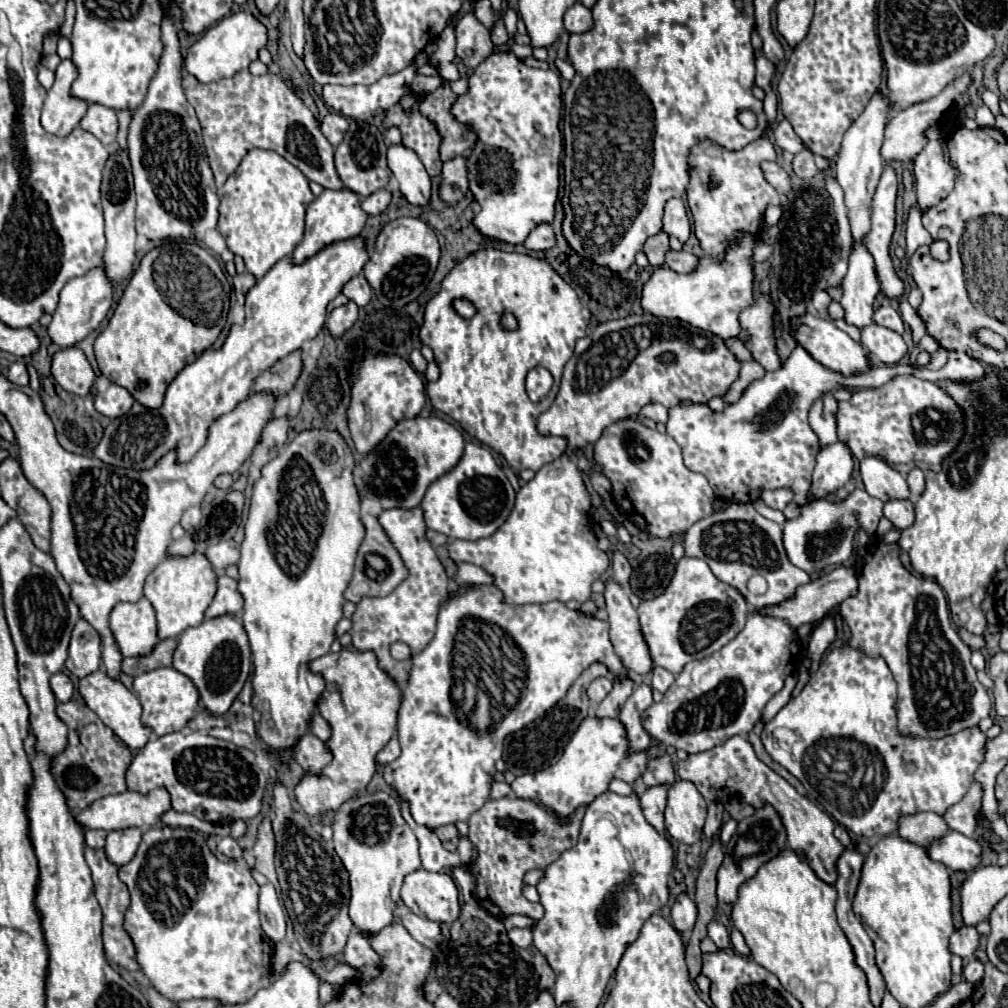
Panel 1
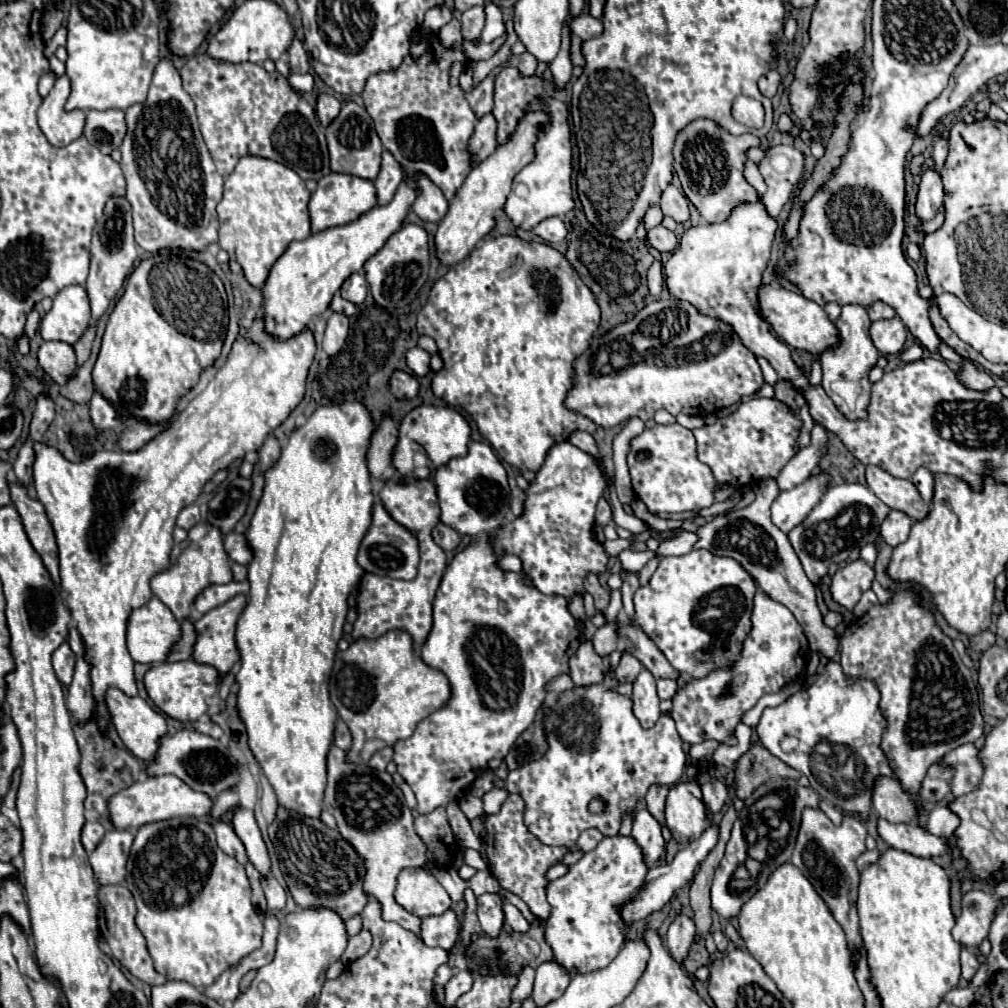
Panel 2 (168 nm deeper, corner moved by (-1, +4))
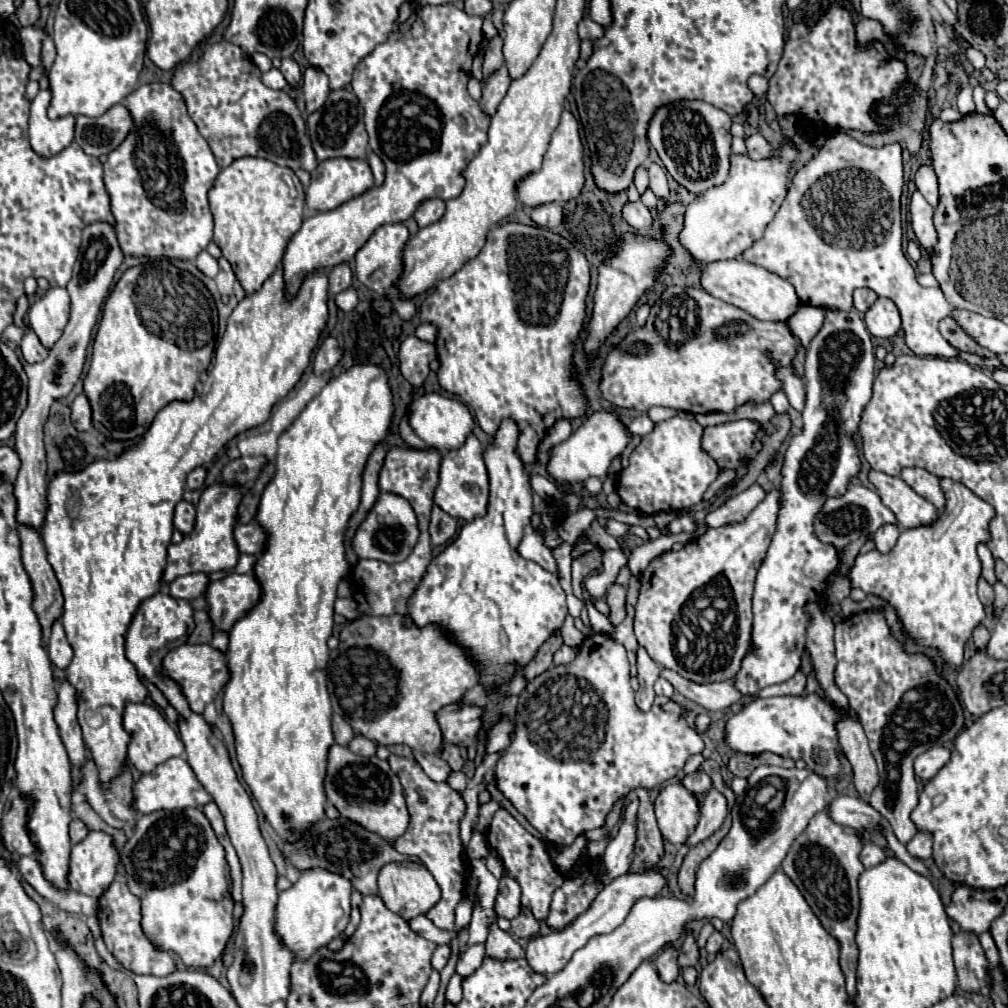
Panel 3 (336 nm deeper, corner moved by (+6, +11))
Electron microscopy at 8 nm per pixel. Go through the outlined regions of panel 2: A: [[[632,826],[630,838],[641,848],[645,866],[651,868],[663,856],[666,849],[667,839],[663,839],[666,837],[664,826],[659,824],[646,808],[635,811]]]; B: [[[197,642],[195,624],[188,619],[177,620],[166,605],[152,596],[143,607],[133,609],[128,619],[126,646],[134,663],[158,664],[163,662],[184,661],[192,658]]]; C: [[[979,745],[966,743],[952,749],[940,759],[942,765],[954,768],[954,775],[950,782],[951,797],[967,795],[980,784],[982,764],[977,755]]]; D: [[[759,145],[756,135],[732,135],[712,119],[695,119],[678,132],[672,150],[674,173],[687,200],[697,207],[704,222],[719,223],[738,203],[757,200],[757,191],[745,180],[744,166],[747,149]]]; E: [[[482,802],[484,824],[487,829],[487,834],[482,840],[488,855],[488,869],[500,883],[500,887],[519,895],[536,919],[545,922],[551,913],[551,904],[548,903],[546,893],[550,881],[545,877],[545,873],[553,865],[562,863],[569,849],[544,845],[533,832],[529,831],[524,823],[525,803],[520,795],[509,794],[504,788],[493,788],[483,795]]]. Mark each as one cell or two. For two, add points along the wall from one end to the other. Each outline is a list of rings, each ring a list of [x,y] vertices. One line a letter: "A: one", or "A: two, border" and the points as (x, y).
A: one
B: two, border (182, 620), (180, 624), (181, 636), (170, 649), (167, 660)
C: one
D: one
E: two, border (509, 794), (498, 811), (484, 814)

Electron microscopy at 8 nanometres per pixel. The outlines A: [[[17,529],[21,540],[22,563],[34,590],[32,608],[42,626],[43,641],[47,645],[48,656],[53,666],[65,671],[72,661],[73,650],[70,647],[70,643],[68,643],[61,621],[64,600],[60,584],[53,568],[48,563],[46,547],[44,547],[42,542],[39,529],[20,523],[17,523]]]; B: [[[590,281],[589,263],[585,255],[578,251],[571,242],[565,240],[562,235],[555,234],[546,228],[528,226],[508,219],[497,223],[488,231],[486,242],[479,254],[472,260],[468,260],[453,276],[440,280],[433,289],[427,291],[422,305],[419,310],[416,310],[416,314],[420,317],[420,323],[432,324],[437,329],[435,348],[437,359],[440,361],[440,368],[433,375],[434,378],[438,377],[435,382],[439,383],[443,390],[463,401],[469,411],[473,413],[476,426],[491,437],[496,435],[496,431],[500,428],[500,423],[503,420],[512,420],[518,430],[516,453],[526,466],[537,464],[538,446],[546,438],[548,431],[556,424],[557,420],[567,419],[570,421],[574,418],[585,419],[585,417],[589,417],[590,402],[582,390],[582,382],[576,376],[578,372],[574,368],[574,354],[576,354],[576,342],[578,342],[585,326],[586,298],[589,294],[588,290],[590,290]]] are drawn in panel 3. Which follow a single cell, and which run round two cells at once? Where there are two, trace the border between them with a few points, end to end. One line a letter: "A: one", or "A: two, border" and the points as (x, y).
A: two, border (60, 619), (51, 626), (50, 635), (46, 643)
B: one

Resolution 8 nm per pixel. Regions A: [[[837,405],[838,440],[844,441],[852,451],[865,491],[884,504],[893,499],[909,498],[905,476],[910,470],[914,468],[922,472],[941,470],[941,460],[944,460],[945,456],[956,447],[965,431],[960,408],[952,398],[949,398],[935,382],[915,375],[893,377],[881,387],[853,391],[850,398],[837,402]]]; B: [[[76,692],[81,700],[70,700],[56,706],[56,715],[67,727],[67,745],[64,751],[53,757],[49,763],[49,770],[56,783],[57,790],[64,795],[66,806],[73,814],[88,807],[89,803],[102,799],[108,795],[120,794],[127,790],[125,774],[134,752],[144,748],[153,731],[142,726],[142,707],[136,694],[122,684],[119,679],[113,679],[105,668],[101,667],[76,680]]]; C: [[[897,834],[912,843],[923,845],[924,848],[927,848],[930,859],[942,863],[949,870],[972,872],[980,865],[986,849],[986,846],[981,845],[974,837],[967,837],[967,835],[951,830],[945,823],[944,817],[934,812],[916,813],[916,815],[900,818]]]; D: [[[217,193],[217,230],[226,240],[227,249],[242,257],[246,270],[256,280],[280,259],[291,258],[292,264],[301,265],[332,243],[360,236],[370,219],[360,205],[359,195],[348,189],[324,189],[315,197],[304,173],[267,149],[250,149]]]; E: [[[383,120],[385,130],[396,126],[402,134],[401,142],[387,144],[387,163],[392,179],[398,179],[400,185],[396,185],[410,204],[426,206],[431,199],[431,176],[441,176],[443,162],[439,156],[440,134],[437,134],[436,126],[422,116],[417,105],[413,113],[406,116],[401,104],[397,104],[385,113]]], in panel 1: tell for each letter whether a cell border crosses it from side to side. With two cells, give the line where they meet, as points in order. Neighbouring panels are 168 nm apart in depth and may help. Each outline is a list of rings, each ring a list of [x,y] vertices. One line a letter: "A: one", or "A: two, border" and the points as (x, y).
A: two, border (856, 461), (866, 455), (877, 456), (905, 475)
B: two, border (81, 699), (107, 726), (134, 751)
C: two, border (950, 829), (946, 834), (926, 847)
D: two, border (315, 197), (305, 207), (304, 229), (301, 239), (291, 251), (291, 257)
E: two, border (401, 141), (417, 154), (425, 170), (431, 175)

